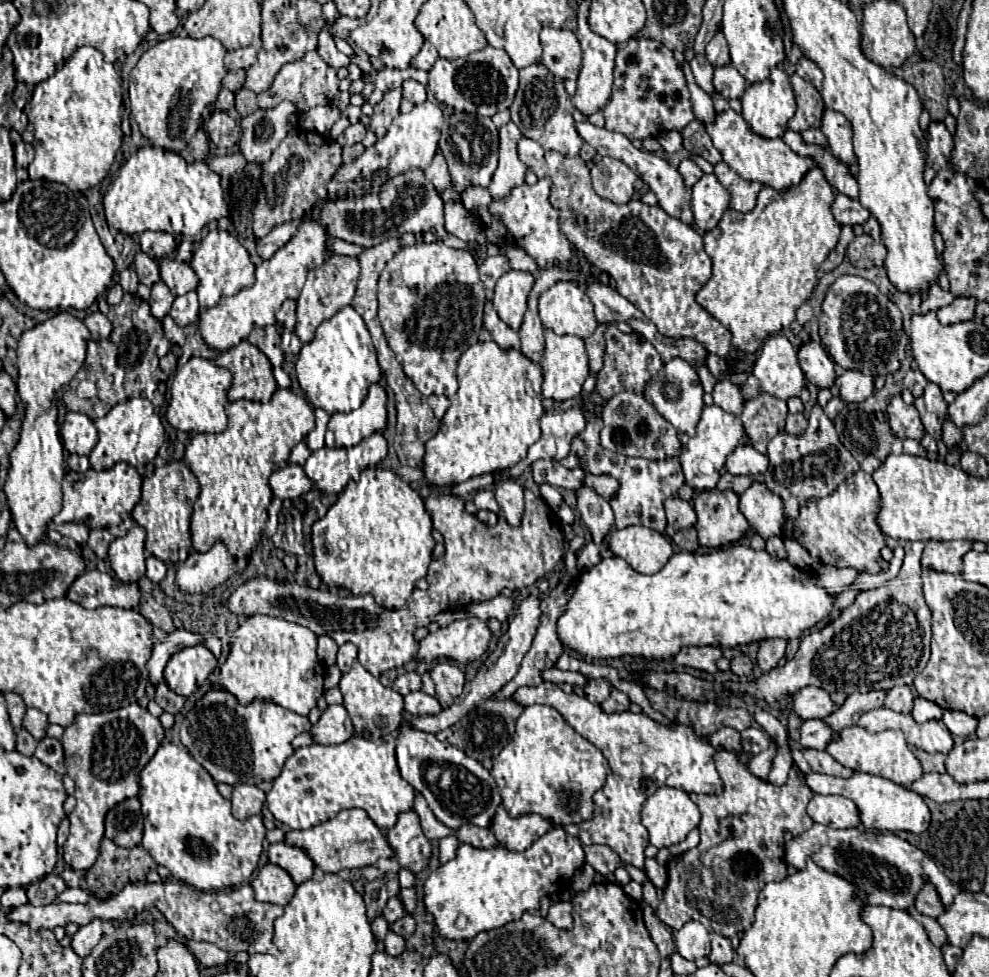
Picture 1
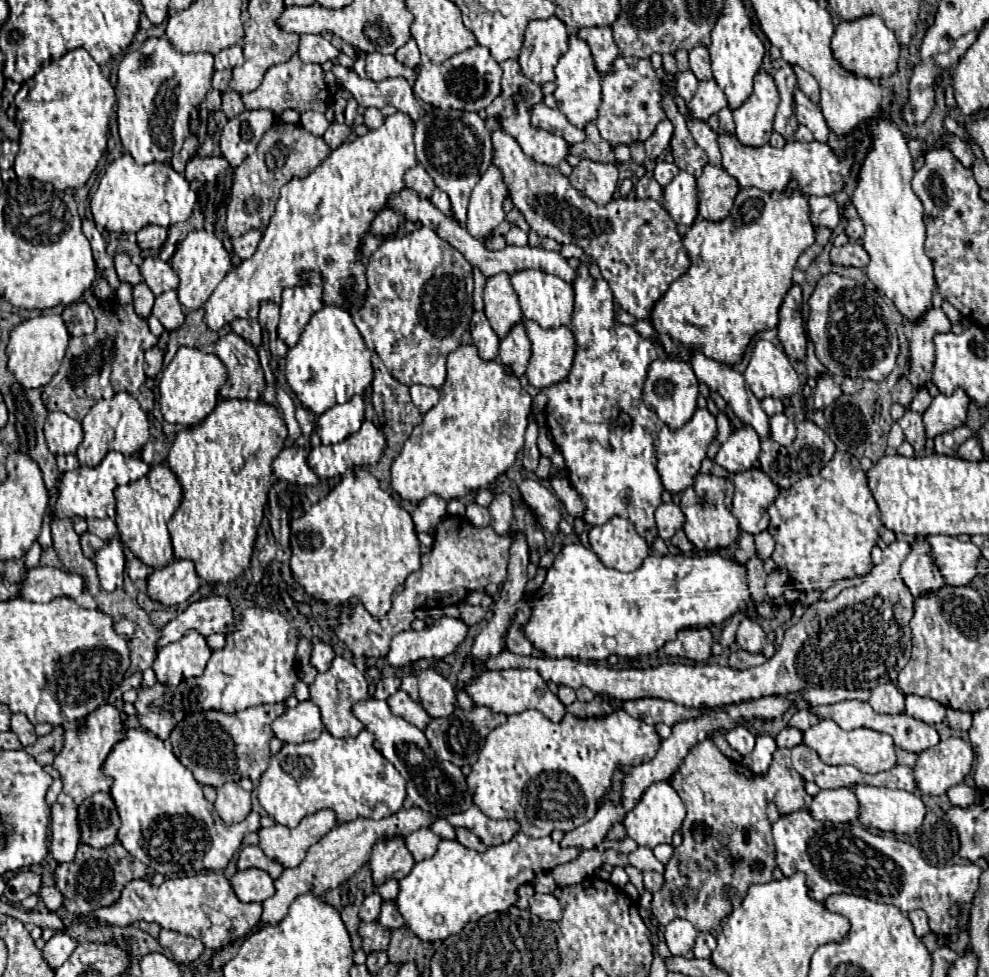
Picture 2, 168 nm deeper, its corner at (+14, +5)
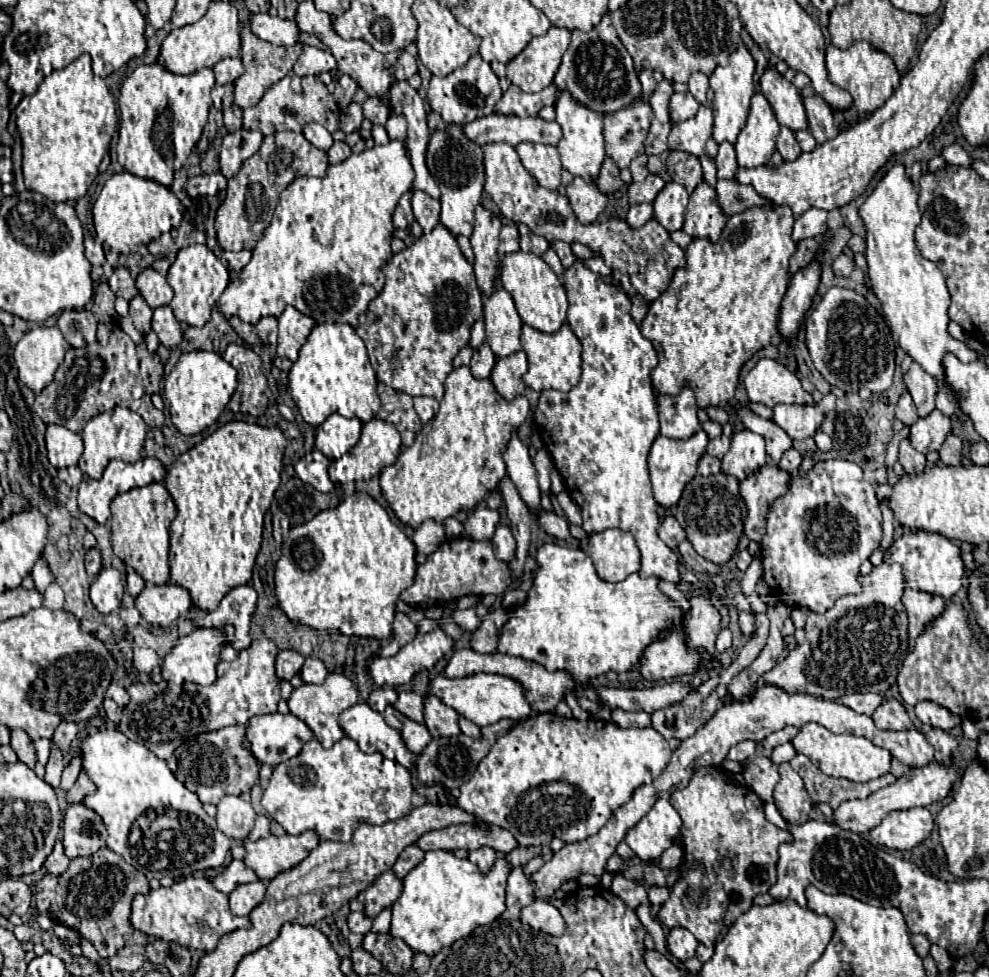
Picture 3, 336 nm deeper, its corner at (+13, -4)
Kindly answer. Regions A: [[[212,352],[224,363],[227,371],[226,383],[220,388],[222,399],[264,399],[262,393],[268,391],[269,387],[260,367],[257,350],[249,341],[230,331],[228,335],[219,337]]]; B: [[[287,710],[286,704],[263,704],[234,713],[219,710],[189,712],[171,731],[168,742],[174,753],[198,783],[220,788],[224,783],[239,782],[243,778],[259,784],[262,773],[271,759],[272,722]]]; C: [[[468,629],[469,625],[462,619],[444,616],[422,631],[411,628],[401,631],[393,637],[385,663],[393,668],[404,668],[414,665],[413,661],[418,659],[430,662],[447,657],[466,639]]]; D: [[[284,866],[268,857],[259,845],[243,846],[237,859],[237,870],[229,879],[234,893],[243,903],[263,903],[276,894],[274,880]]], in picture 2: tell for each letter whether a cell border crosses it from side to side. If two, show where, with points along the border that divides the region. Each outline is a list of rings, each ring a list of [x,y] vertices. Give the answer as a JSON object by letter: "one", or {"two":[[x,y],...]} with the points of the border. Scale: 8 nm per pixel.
{"A":"one","B":"one","C":"one","D":{"two":[[238,870],[250,866],[257,867],[263,869],[274,879]]}}

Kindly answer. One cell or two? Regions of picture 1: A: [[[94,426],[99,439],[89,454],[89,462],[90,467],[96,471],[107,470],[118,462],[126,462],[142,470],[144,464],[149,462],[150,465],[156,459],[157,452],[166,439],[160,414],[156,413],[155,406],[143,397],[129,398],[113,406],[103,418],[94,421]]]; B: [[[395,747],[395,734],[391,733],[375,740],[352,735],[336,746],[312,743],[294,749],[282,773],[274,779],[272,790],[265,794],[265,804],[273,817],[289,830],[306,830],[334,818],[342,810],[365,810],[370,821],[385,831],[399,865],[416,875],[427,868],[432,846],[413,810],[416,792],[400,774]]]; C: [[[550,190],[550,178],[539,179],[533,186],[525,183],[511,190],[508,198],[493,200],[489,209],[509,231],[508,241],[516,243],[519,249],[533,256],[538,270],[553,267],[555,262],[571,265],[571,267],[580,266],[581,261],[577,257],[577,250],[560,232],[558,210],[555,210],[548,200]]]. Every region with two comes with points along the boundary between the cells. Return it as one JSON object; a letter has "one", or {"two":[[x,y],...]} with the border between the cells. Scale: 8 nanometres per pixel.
{"A":"one","B":{"two":[[412,810],[402,812],[397,817],[393,826],[385,831]]},"C":"one"}

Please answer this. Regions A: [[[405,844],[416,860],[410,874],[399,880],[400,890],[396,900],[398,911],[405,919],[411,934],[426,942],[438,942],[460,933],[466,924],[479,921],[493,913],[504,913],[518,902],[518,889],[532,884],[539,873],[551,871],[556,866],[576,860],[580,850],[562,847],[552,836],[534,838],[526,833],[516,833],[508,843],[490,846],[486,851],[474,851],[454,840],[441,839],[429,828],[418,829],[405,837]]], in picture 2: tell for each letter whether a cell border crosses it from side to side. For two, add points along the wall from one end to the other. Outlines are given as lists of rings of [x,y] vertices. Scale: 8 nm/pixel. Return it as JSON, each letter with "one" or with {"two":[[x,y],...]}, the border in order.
{"A":{"two":[[441,839],[432,856],[423,858],[416,863]]}}

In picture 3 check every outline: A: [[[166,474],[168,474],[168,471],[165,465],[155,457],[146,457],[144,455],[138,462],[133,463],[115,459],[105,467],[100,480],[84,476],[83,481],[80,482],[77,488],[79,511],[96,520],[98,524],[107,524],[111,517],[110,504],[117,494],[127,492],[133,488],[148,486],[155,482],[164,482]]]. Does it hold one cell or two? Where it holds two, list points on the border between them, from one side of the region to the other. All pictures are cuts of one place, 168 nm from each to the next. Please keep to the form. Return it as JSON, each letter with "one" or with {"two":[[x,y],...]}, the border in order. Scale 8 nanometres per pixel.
{"A":"one"}

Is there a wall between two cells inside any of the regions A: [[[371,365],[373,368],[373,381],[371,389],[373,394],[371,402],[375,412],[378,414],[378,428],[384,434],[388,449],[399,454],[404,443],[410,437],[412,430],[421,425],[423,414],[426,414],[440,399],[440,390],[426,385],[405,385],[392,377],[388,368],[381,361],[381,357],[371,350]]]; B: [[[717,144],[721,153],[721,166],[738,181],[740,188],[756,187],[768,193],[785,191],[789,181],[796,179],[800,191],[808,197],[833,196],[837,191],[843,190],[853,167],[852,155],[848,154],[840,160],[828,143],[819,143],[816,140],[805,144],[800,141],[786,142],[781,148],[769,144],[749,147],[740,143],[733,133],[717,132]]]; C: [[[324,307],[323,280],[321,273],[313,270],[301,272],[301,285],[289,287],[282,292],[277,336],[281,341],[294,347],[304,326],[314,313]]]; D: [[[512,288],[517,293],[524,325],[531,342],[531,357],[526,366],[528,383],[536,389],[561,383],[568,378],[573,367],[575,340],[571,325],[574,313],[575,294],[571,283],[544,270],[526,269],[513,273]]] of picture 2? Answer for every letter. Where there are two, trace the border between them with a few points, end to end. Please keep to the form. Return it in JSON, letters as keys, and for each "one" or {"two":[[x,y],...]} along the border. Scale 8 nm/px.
{"A":{"two":[[409,386],[410,398],[422,414]]},"B":"one","C":"one","D":{"two":[[525,320],[534,320],[544,328],[555,328],[558,326],[570,328]]}}

